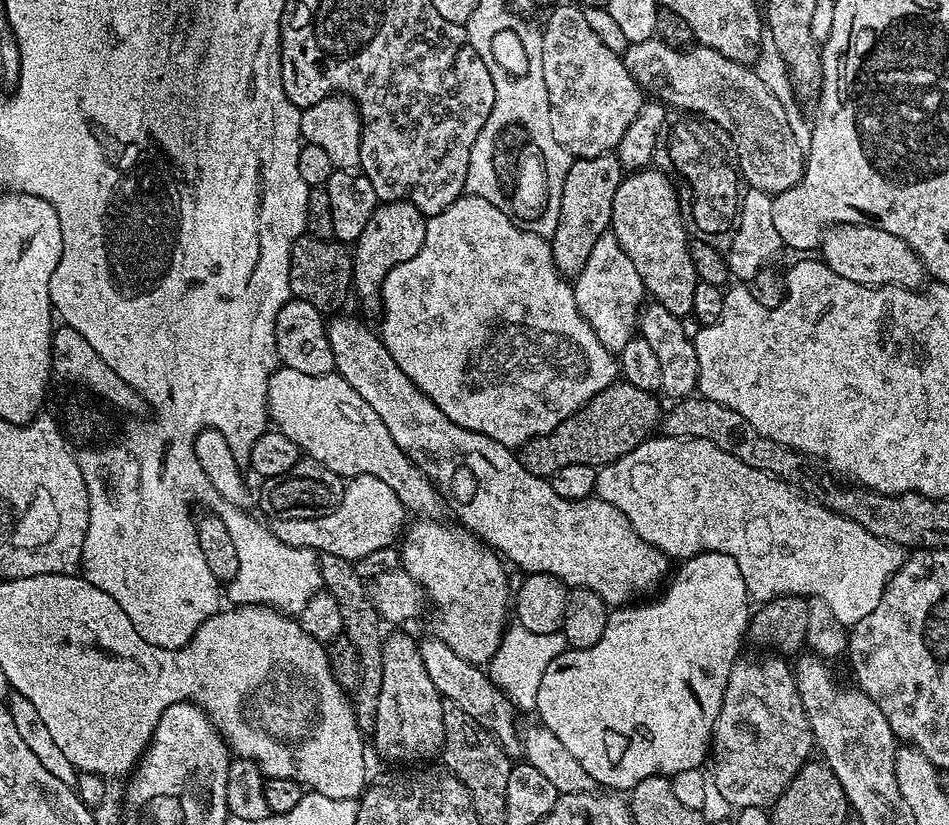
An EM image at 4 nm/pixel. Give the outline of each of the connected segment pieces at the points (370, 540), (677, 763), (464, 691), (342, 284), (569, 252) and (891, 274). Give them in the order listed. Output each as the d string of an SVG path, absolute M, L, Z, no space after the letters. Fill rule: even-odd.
M374 474L353 476L344 485L342 502L333 512L322 518L273 519L269 529L284 544L296 548L308 548L358 561L376 550L393 547L404 526L406 510L401 499Z
M703 552L683 561L679 567L677 572L675 569L671 573L663 591L652 598L657 600L649 599L647 602L632 602L627 606L617 607L606 622L606 634L602 634L602 638L598 638L594 646L578 648L571 654L554 658L554 662L546 666L546 674L542 674L542 686L538 686L538 702L534 712L535 715L540 715L539 723L550 729L554 738L558 738L558 742L562 742L562 746L566 746L566 750L570 750L570 754L578 758L578 763L586 769L586 774L590 774L590 778L596 780L597 785L608 790L630 790L635 784L642 782L642 778L651 776L670 778L682 770L700 768L703 760L705 763L710 752L712 731L716 725L718 710L722 710L722 698L726 694L726 682L730 678L730 670L741 655L740 643L748 636L750 597L746 590L746 582L742 578L742 570L738 570L738 562L734 562L730 554Z
M429 638L419 641L422 656L422 665L430 674L430 679L440 692L440 695L449 705L464 710L466 714L474 718L479 726L500 744L500 747L512 758L519 757L522 752L522 736L512 723L515 722L517 713L514 705L509 702L507 696L496 687L496 683L488 677L483 667L466 662L450 650L441 640ZM513 712L513 713L512 713Z
M307 234L292 243L290 254L290 290L292 296L302 302L310 302L318 311L336 314L348 300L352 286L352 252L341 241L333 238L323 240Z
M615 154L573 159L562 186L562 202L558 214L558 226L550 238L554 266L565 278L574 278L586 266L594 242L609 231L614 210L614 193L622 179L622 169Z
M863 224L829 226L824 231L818 252L834 274L842 274L842 278L850 278L850 282L870 284L873 288L893 284L899 288L919 289L926 280L924 263L911 246L902 242L902 238L894 238L894 234L886 234L886 230L865 228Z

